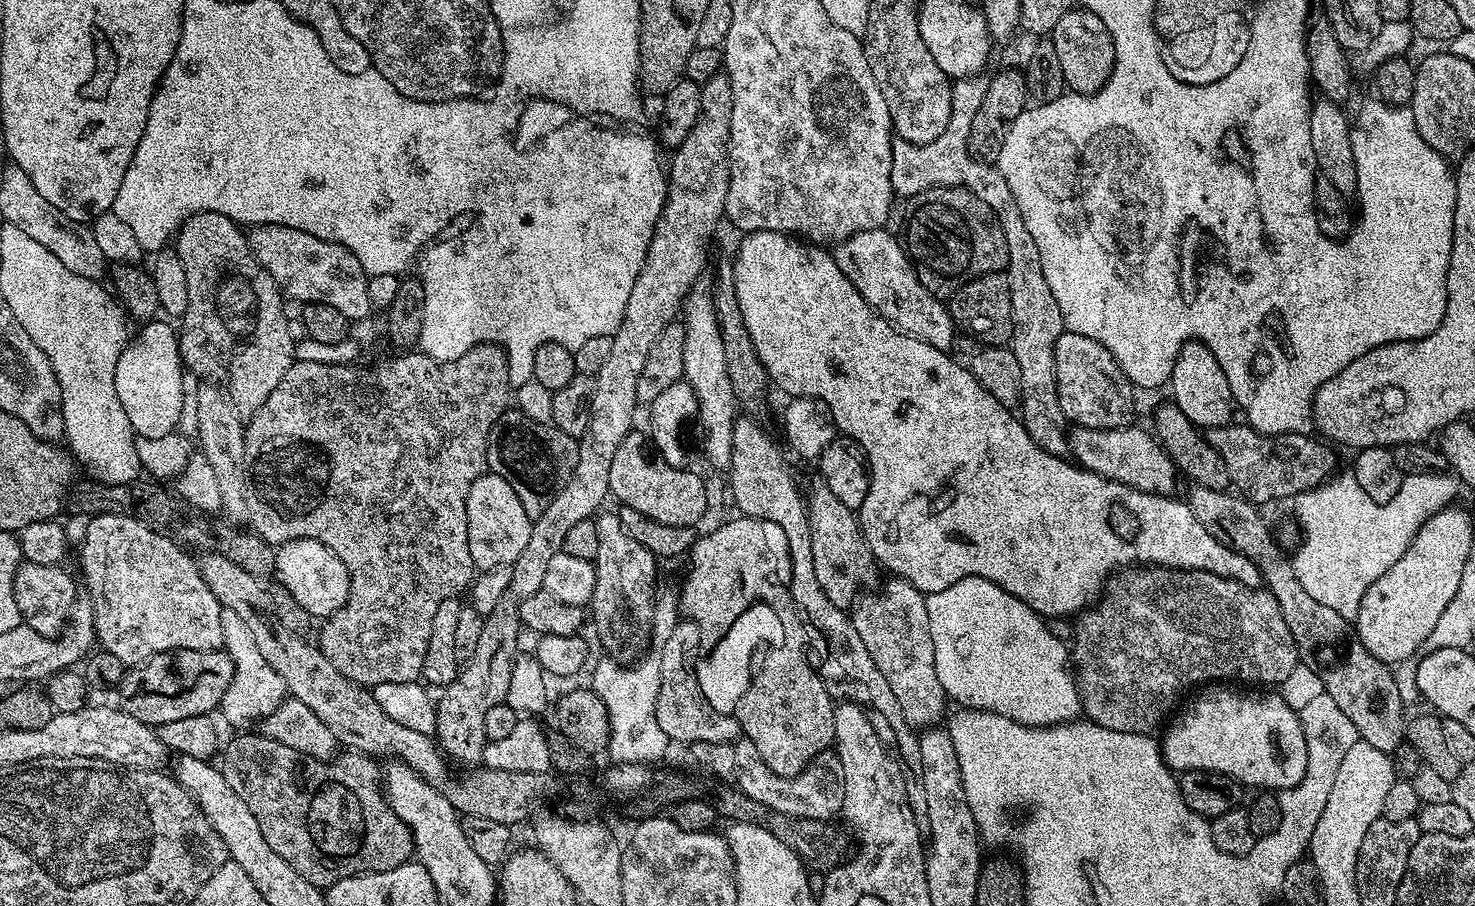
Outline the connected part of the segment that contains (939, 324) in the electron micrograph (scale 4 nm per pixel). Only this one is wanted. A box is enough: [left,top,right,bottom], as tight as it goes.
[834,227,958,352]

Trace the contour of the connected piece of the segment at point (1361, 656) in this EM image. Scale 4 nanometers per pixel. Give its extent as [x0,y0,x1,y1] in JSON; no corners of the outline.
[1186,486,1406,754]

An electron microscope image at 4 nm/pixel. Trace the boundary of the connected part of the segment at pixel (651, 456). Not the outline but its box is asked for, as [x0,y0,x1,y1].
[609,432,708,528]

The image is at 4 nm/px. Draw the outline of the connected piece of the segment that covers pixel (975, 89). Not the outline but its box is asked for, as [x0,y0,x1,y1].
[890,74,1068,454]

